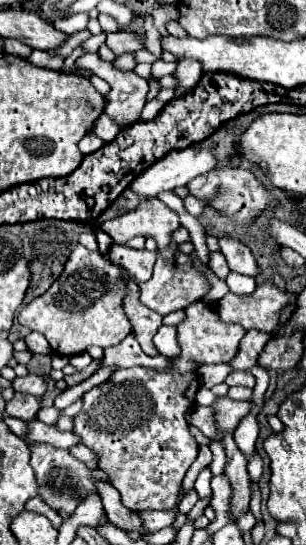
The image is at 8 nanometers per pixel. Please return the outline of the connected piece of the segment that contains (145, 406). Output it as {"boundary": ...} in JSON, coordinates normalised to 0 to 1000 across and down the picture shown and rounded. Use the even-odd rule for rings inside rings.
{"boundary":[[[670,552],[618,560],[605,574],[611,585],[578,596],[578,629],[592,648],[565,655],[565,673],[546,681],[507,681],[487,673],[382,677],[343,703],[271,725],[271,750],[245,765],[239,791],[271,806],[271,817],[324,835],[324,857],[356,868],[369,894],[395,905],[402,927],[435,938],[539,938],[572,930],[585,890],[624,850],[644,842],[644,809],[624,802],[618,776],[605,772],[605,758],[618,754],[618,743],[637,739],[637,725],[650,717],[644,673],[670,666],[748,666],[775,651],[781,626],[801,615],[788,596],[722,589]]]}

